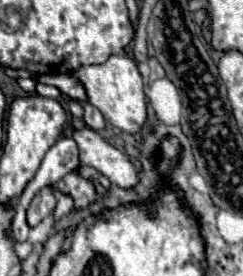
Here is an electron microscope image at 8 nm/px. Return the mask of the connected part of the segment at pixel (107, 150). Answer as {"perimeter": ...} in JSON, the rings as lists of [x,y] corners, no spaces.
{"perimeter":[[[80,129],[74,131],[74,141],[80,149],[80,163],[96,167],[102,175],[106,175],[112,183],[122,189],[132,189],[138,185],[138,171],[132,161],[114,145],[106,143],[96,131]]]}

